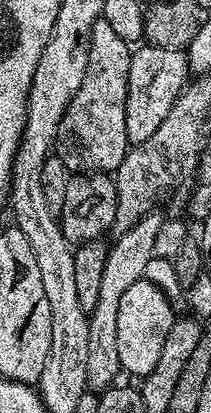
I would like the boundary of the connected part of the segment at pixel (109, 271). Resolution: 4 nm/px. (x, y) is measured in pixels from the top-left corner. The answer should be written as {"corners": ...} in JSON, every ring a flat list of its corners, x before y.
{"corners":[[152,212,145,215,131,230,116,237,108,247,97,308,89,312,88,391,102,392,108,386,116,385,118,378,115,377,121,374,121,367,117,360,117,304,121,304,121,297,130,285,145,277,145,267,155,255,153,245,157,238,157,231,163,223,162,215,158,214]]}

